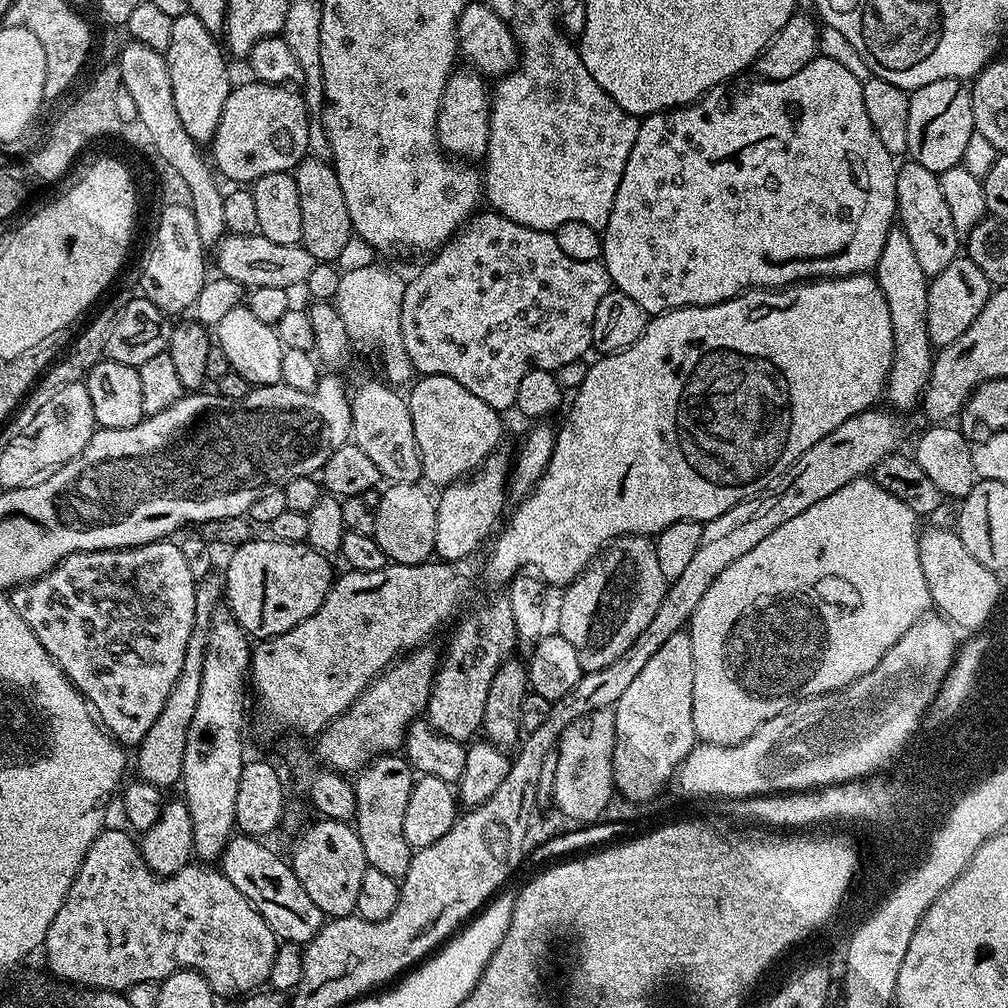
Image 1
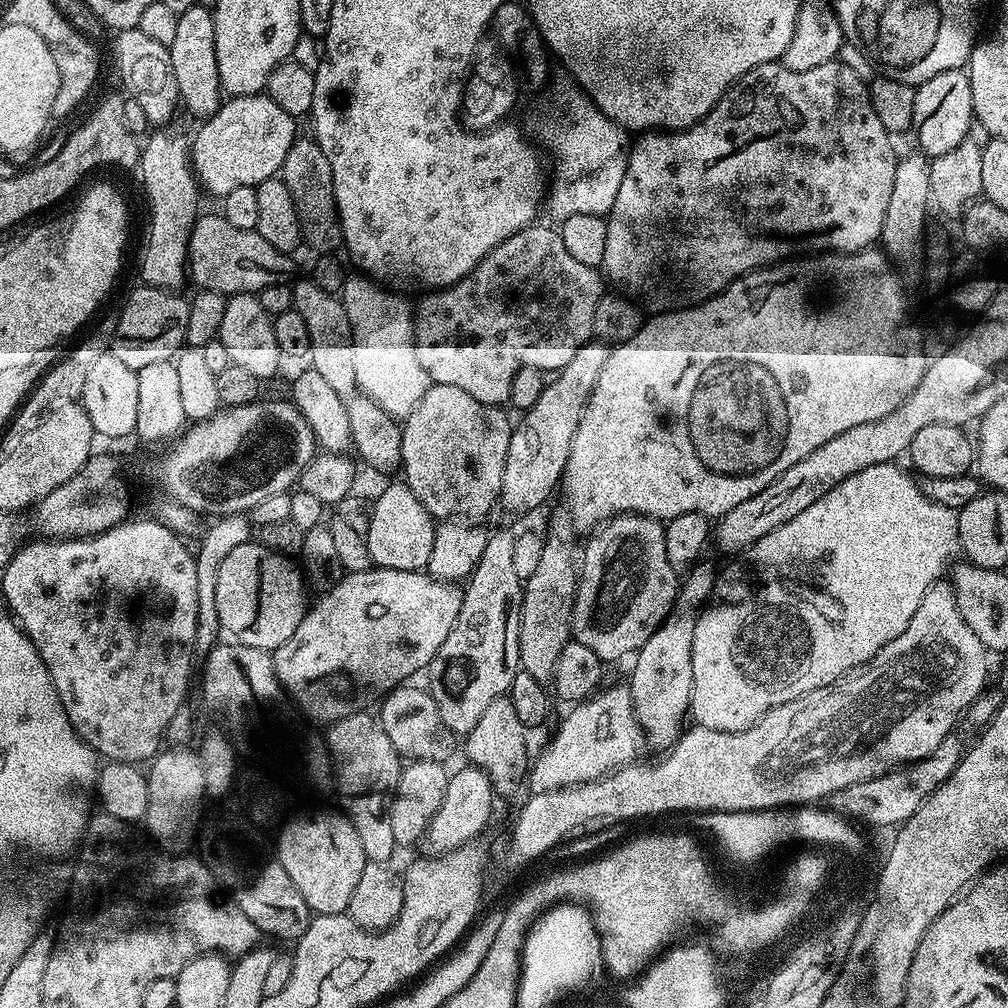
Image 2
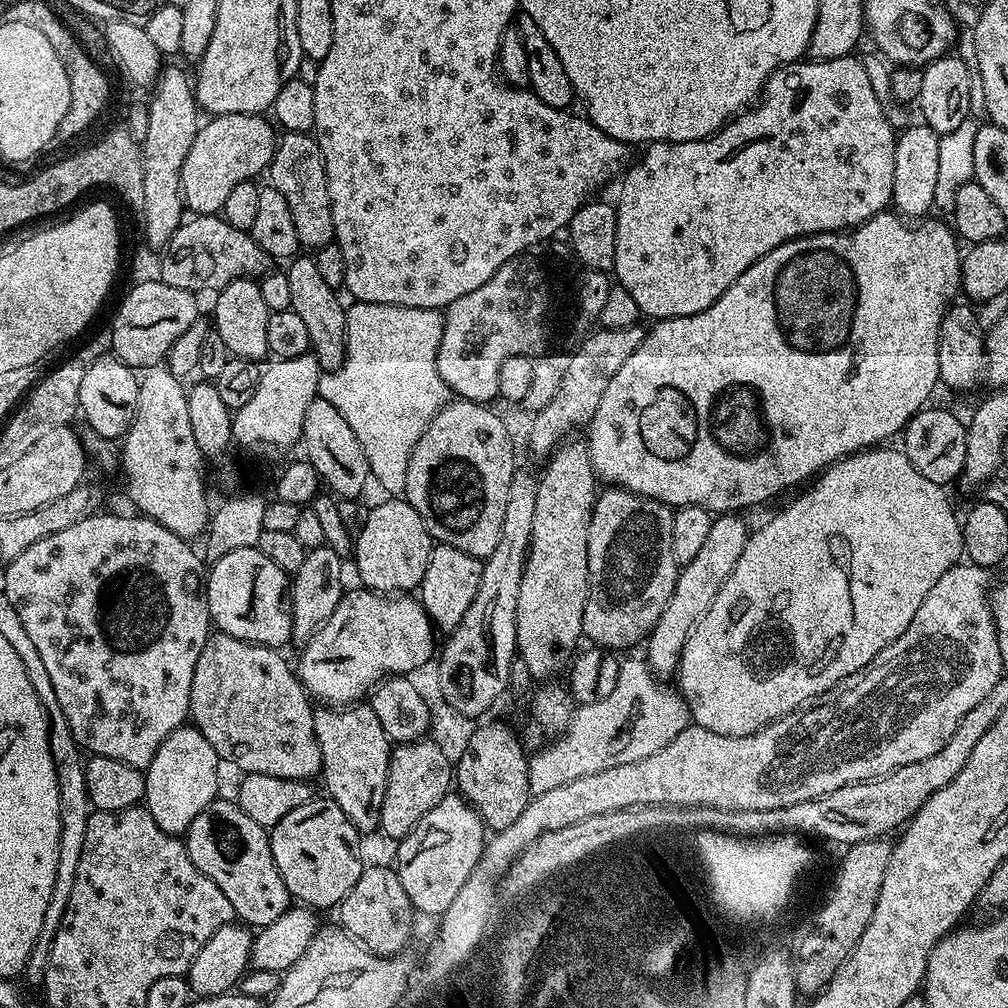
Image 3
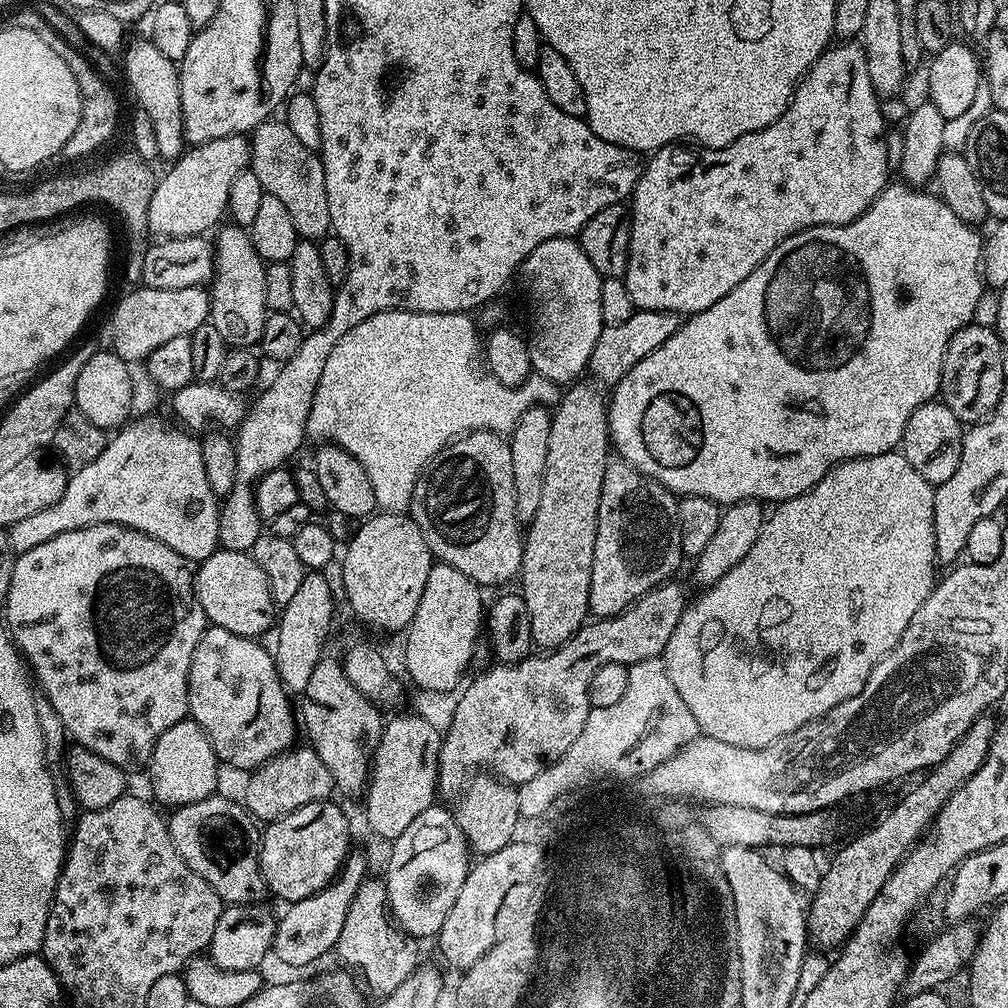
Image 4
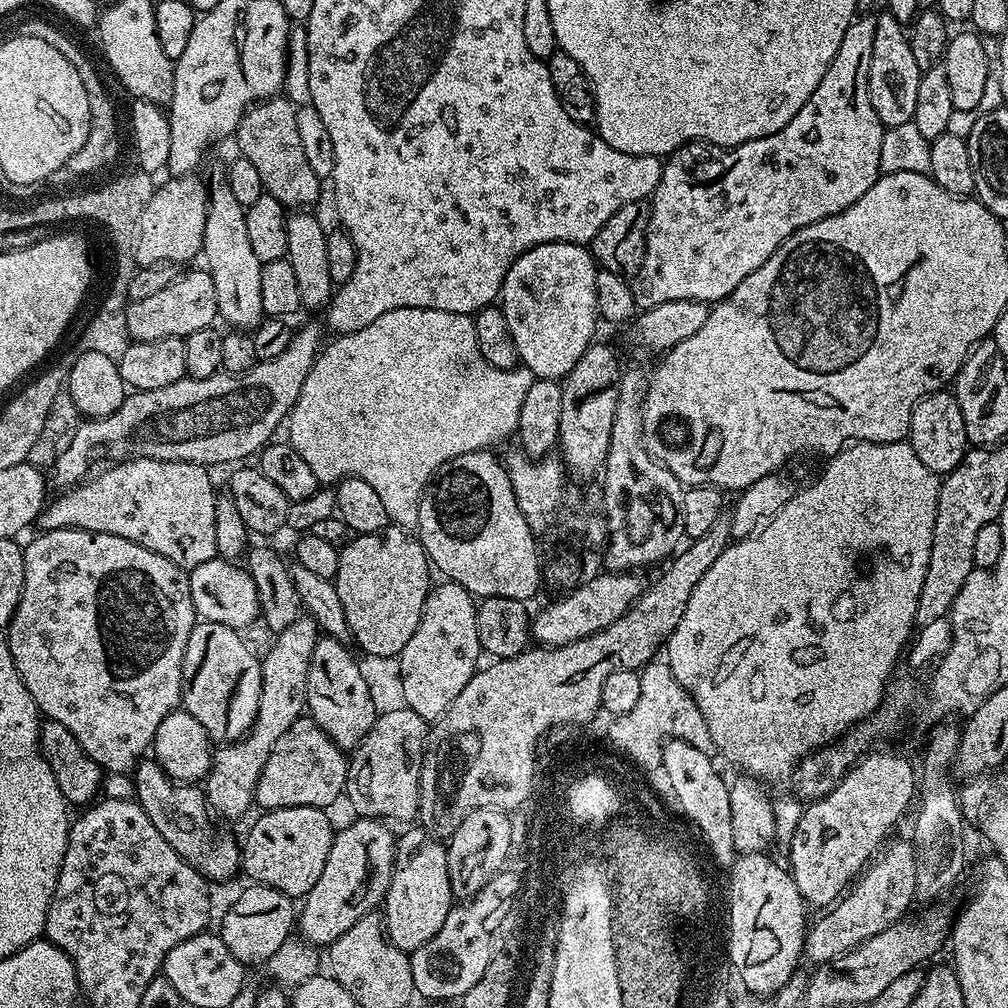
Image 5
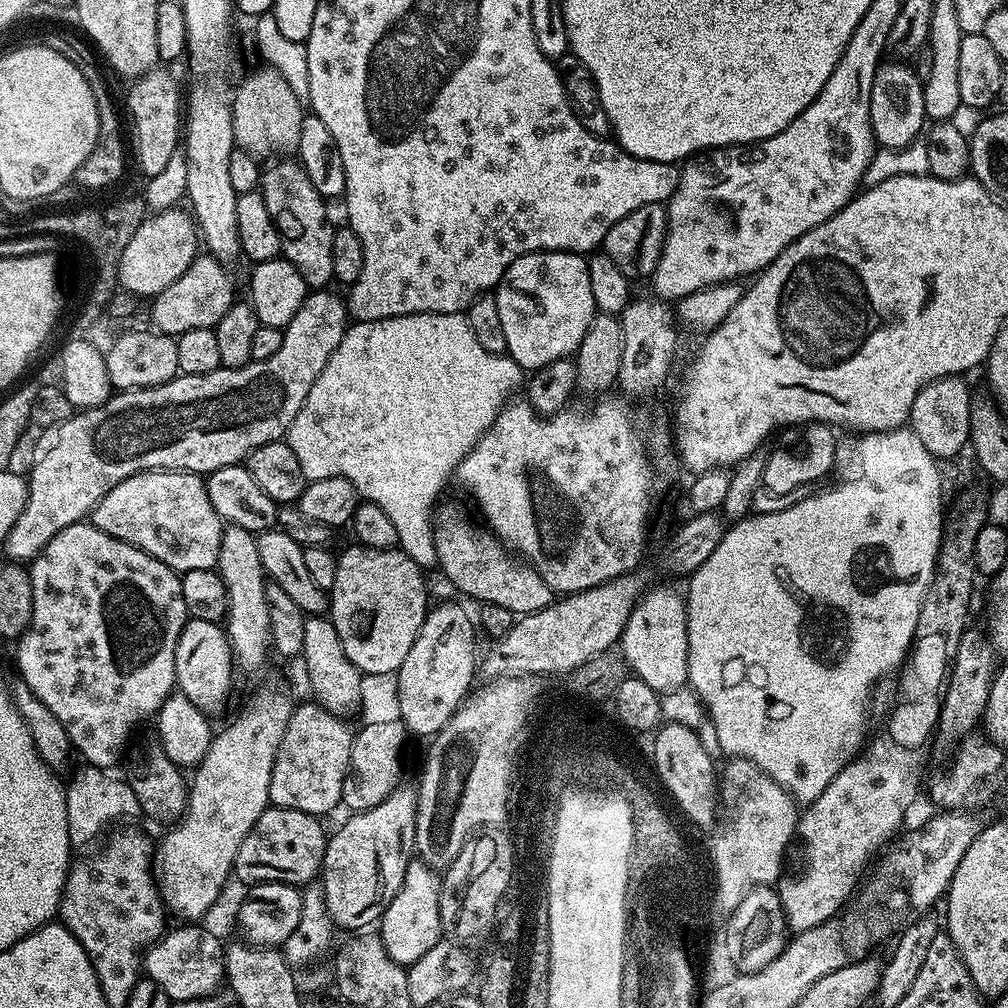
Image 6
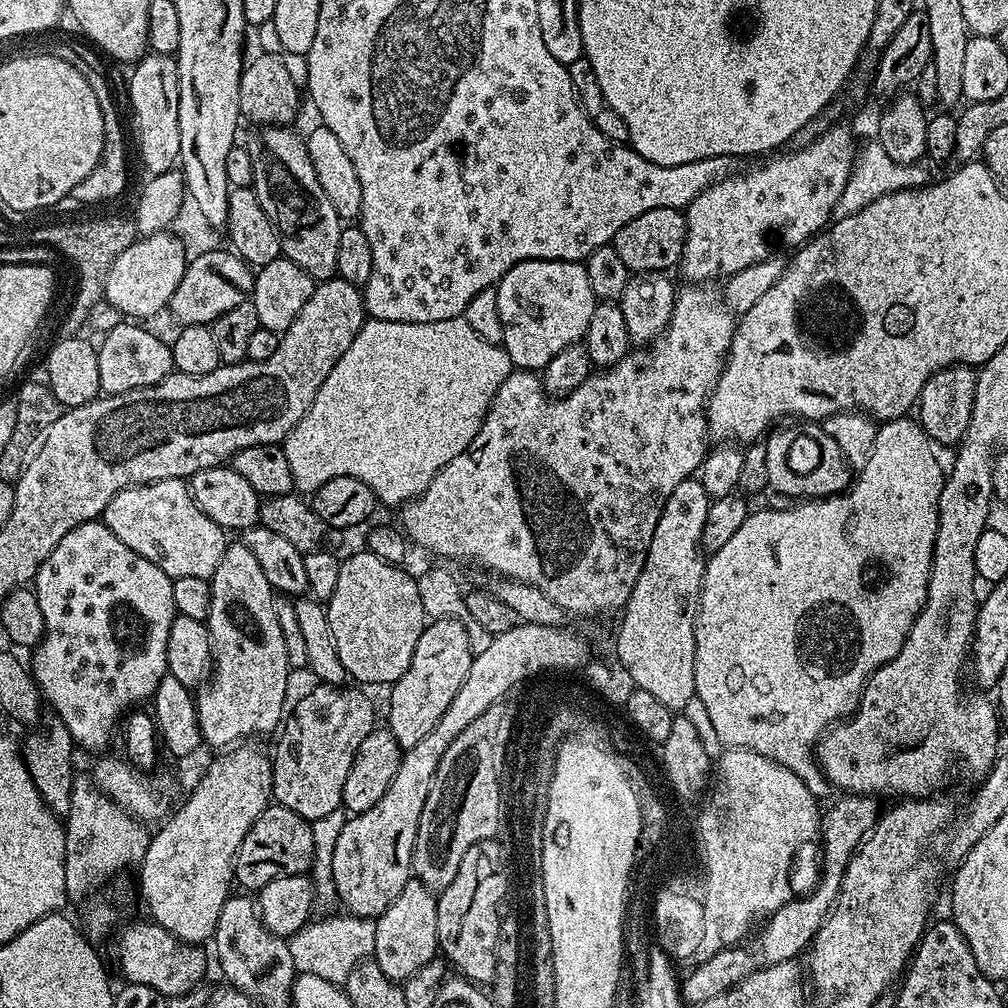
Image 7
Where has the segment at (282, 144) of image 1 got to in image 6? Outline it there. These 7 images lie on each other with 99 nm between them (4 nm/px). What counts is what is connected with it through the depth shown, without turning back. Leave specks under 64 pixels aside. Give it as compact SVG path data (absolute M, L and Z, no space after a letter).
M179 207L167 208L164 212L153 211L151 215L140 221L138 230L134 230L134 238L122 250L120 267L118 269L118 284L121 289L135 293L139 298L155 298L159 292L166 290L191 266L198 255L198 229L193 217L187 211L180 212Z

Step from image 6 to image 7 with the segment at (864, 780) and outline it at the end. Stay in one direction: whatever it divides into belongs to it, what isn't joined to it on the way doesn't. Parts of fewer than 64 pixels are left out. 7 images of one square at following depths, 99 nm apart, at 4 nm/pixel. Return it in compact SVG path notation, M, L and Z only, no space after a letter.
M844 794L841 800L833 802L829 808L823 809L820 817L820 830L818 833L819 843L824 843L824 869L820 872L820 881L816 884L813 892L805 896L797 895L787 900L776 912L773 912L768 924L756 940L756 945L749 952L739 952L739 947L724 948L714 958L695 965L688 977L682 980L683 999L692 1006L698 1006L726 989L733 988L738 982L750 978L763 968L778 966L778 962L793 960L811 945L815 940L818 930L824 925L824 919L836 904L836 899L842 886L842 878L846 874L846 866L852 861L852 855L856 849L864 843L872 827L876 825L878 811L877 801L871 796L857 796L855 794Z

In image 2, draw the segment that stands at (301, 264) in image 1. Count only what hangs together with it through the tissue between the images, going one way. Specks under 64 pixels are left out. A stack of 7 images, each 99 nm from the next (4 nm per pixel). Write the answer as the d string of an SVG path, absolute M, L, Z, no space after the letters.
M219 214L201 215L188 239L186 270L191 283L193 280L201 291L217 292L223 296L238 293L257 295L266 286L289 283L295 277L292 259L289 253L276 250L255 229L239 230Z

